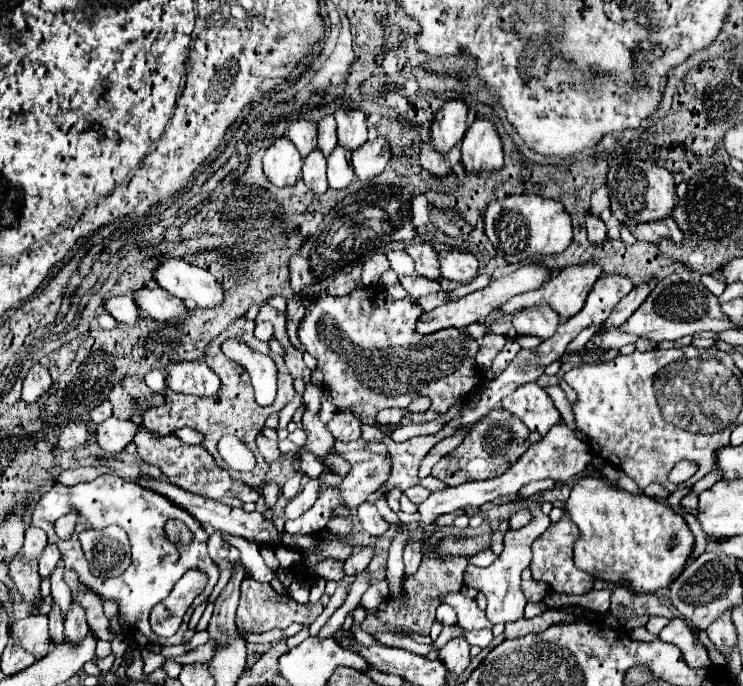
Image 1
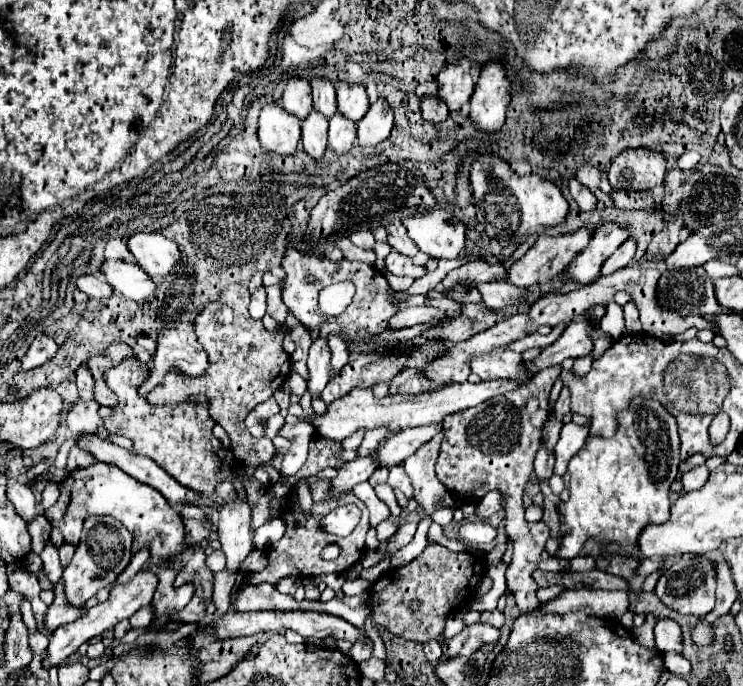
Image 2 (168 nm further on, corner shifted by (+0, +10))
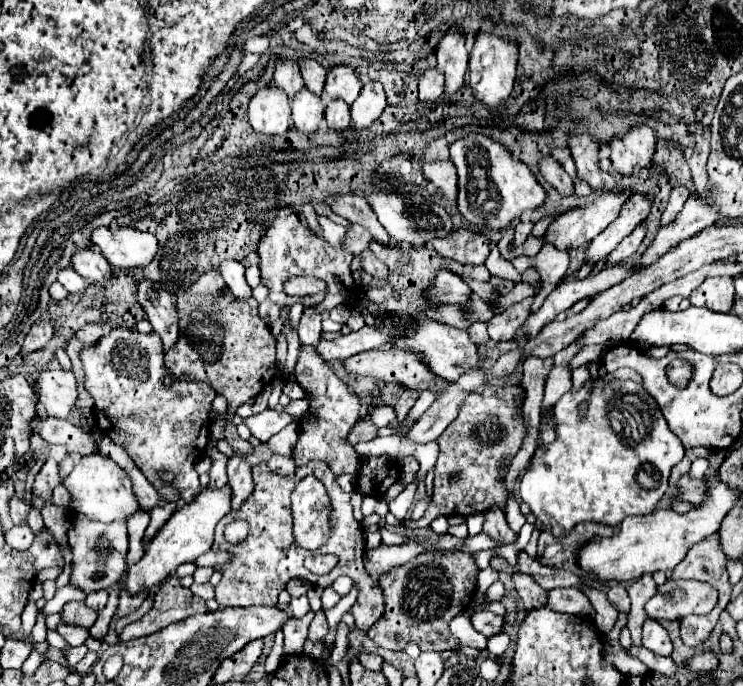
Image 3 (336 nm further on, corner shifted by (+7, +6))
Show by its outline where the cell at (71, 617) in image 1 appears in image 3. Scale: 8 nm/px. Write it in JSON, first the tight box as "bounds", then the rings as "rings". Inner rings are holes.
{"bounds":[69,514,127,592],"rings":[[[73,514],[69,528],[69,546],[73,552],[73,574],[71,584],[83,592],[97,592],[119,582],[127,570],[127,526],[125,522],[99,522]]]}

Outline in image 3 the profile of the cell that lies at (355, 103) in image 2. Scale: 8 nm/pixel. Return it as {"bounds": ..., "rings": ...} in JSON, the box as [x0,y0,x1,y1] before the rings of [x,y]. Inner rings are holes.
{"bounds":[325,64,361,104],"rings":[[[339,64],[333,66],[327,72],[327,80],[325,80],[325,94],[329,98],[341,98],[349,104],[353,104],[353,100],[357,98],[357,94],[361,92],[361,80],[357,76],[357,72],[347,66],[347,64]]]}

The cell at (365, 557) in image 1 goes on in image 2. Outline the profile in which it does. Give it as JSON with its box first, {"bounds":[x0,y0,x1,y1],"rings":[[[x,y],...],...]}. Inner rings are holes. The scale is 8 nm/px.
{"bounds":[376,520,399,541],"rings":[[[390,520],[382,521],[376,526],[377,536],[380,541],[388,539],[399,528],[399,523],[394,523]]]}

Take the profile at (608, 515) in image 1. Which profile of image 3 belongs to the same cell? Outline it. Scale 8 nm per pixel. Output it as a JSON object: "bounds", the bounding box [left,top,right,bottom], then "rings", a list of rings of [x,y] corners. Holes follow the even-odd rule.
{"bounds":[519,378,685,538],"rings":[[[589,378],[579,392],[567,392],[561,396],[549,410],[547,420],[555,424],[557,440],[553,444],[541,444],[537,438],[531,464],[519,480],[519,494],[537,516],[535,526],[539,530],[549,530],[557,538],[571,532],[577,522],[617,526],[627,516],[651,514],[667,490],[671,468],[685,456],[683,444],[669,430],[653,396],[641,384],[631,380]],[[581,404],[587,404],[585,414],[581,414]]]}

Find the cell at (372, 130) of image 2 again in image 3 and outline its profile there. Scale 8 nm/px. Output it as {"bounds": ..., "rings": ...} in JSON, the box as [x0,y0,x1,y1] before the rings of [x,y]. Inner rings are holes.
{"bounds":[351,82,385,128],"rings":[[[367,82],[361,88],[361,94],[351,106],[351,118],[355,128],[371,126],[385,108],[385,90],[381,82]]]}

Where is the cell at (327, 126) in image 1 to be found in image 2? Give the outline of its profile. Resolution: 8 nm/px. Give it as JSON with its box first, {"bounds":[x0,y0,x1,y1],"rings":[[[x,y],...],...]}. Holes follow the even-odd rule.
{"bounds":[310,76,336,118],"rings":[[[316,76],[310,84],[314,94],[314,110],[320,110],[320,114],[324,114],[326,118],[332,118],[332,114],[336,114],[334,84],[324,76]]]}

